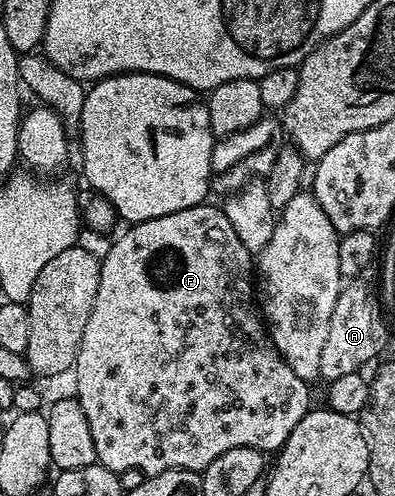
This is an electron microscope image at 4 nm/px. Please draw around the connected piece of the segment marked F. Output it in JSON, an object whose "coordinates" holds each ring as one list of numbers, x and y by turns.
{"coordinates":[[211,204,194,205,185,211,173,211,173,215,161,215,157,219,132,224,112,243,111,250,105,255,102,254,99,262,97,299,93,299,93,311,89,311,89,323,85,323,85,335,81,335,81,347,77,351,77,359,73,366,73,374,75,373,75,389,73,389,73,393,81,403,81,411,85,411,85,419,89,419,89,431,93,435,96,462,114,473,121,474,130,469,141,471,144,475,154,475,165,471,173,471,174,469,201,471,205,467,209,467,209,463,213,463,213,459,217,459,217,455,225,455,225,451,233,451,233,447,253,447,261,450,264,455,271,455,283,446,285,439,289,439,289,435,293,435,293,427,297,427,297,423,301,423,301,419,312,408,311,393,307,390,310,389,308,382,297,379,297,375,293,375,293,370,290,369,289,363,285,363,285,359,281,359,277,347,271,341,271,334,267,332,264,318,257,308,257,293,253,288,253,255,241,243,241,239,237,239,237,231,233,231,233,227,229,224,229,219,224,215,222,208,218,204]]}

